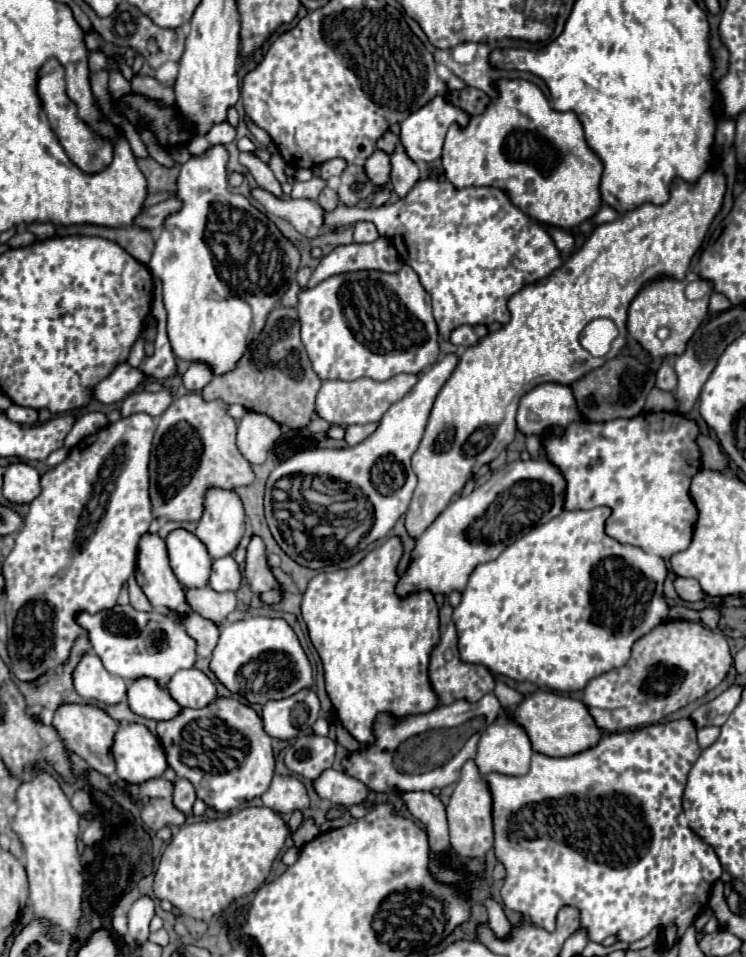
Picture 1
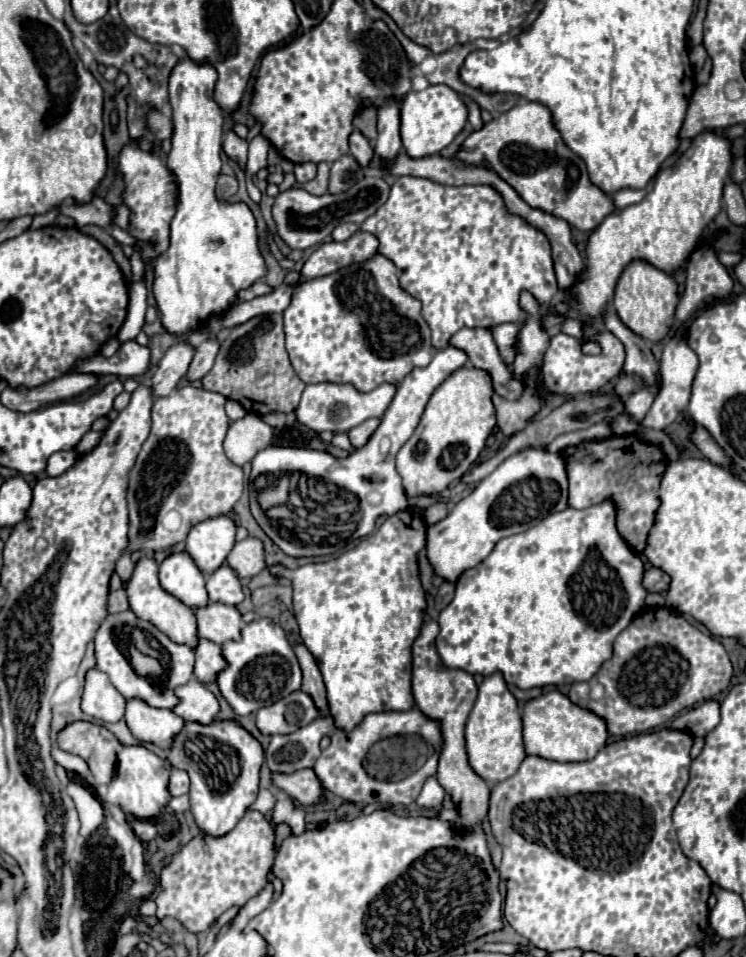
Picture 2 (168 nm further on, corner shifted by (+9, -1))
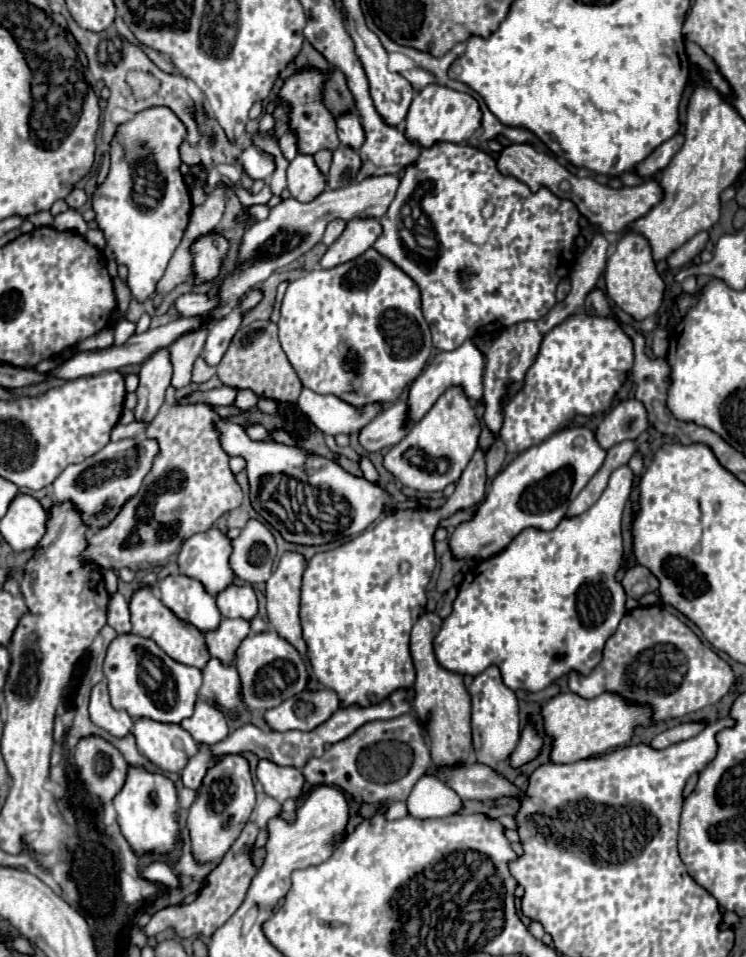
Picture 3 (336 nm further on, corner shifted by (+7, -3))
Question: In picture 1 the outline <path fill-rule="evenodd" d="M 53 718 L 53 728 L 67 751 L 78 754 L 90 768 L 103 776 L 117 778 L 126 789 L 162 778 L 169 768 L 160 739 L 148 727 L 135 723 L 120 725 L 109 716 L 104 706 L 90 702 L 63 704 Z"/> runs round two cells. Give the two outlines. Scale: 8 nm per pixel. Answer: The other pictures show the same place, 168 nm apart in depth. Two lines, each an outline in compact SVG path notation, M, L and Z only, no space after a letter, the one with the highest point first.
M84 702L80 704L63 704L54 714L53 728L59 734L67 751L78 754L90 768L106 777L114 777L116 764L113 760L112 748L114 735L120 729L120 724L112 719L104 706Z
M130 723L121 725L118 732L116 732L116 735L114 735L114 744L111 754L113 754L113 760L116 764L114 777L117 778L120 783L123 783L126 789L132 786L145 784L148 780L162 778L166 770L169 768L160 739L158 739L157 736L155 737L154 734L150 732L150 729L143 726L143 724Z

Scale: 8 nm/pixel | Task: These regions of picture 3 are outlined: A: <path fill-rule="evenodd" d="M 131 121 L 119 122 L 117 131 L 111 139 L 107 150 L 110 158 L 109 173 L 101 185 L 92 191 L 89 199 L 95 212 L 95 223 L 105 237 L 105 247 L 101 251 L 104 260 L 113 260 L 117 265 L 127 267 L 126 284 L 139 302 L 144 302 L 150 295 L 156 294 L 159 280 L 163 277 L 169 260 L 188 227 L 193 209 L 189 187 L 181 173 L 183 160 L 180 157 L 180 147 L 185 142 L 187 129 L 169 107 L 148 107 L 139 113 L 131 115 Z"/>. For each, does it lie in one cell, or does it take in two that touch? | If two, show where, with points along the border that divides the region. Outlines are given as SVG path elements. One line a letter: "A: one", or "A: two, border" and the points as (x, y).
A: one

